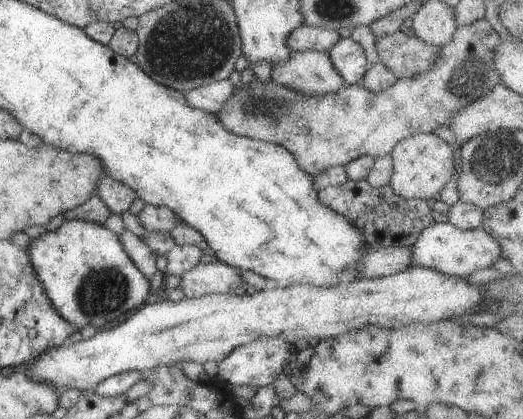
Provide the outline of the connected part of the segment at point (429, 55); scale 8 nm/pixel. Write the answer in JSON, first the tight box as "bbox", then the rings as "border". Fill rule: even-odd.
{"bbox":[376,30,441,79],"border":[[[400,30],[376,38],[376,50],[379,63],[388,66],[398,79],[427,72],[441,54],[440,46],[427,44],[421,38],[407,36]]]}

